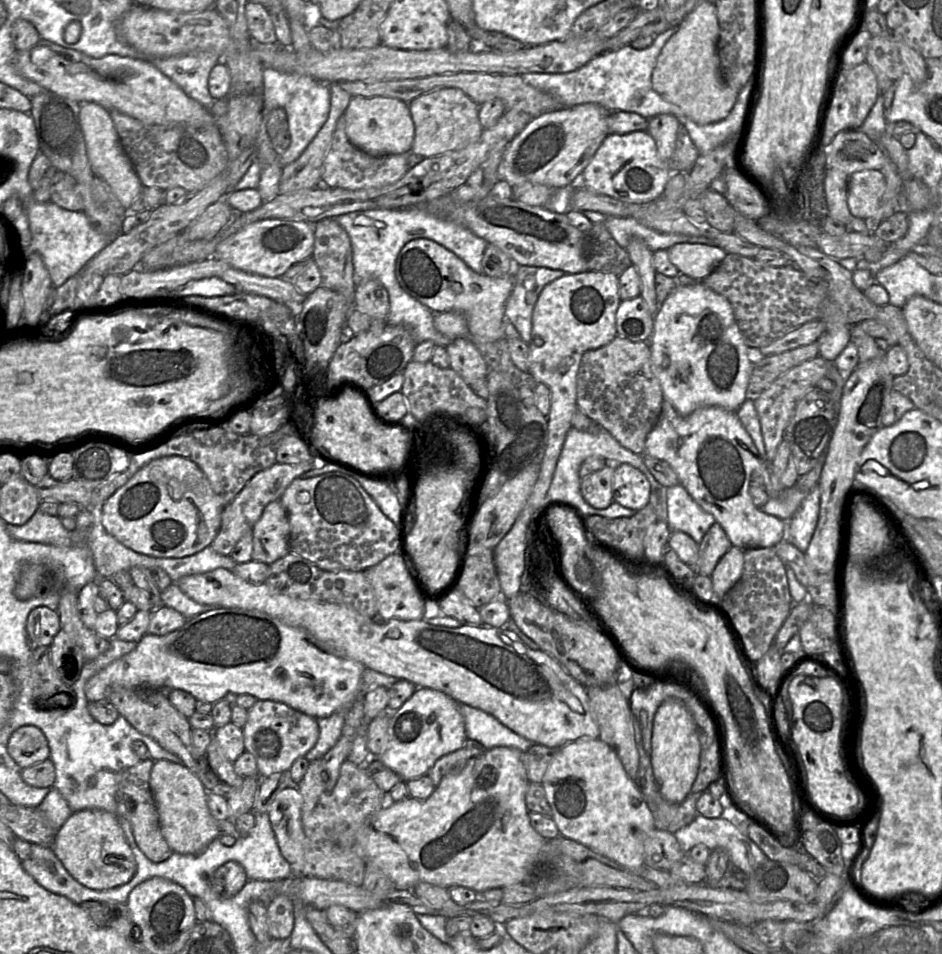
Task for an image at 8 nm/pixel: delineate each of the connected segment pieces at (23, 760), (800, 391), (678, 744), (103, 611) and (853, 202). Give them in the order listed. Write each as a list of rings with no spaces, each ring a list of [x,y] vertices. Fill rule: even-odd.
[[[24,725],[13,732],[8,752],[22,769],[50,757],[50,747],[43,731],[35,725]]]
[[[820,356],[807,360],[798,366],[788,370],[778,377],[758,396],[749,396],[753,398],[759,422],[761,433],[766,451],[766,461],[770,464],[776,454],[776,450],[783,440],[785,429],[790,422],[798,401],[810,390],[816,387],[816,383],[824,377],[828,377],[830,365],[834,364]]]
[[[665,700],[656,710],[651,739],[651,766],[661,796],[680,803],[690,793],[699,768],[701,746],[691,714],[680,700]]]
[[[91,581],[80,589],[77,608],[85,626],[108,640],[115,637],[118,628],[116,611],[100,596],[98,581]]]
[[[865,169],[849,175],[847,204],[852,216],[872,217],[885,191],[885,178],[879,170]]]

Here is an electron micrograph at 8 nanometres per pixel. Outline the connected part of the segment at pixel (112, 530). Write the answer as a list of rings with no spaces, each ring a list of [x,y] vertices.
[[[166,456],[139,469],[100,509],[104,529],[125,547],[156,558],[184,558],[210,546],[225,505],[191,460]]]

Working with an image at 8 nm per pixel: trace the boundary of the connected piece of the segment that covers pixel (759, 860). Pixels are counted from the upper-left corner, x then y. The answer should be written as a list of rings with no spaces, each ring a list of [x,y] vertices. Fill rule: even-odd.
[[[697,814],[690,824],[680,828],[673,835],[684,853],[688,853],[697,844],[703,844],[709,850],[724,849],[728,854],[729,862],[738,867],[746,876],[749,876],[768,860],[749,837],[744,835],[733,822],[724,817],[706,818]]]

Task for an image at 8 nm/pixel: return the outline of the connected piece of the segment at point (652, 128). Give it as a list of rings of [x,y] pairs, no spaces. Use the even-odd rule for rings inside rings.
[[[660,114],[647,120],[647,132],[656,143],[658,155],[669,161],[675,150],[680,125],[678,119],[671,114]]]

